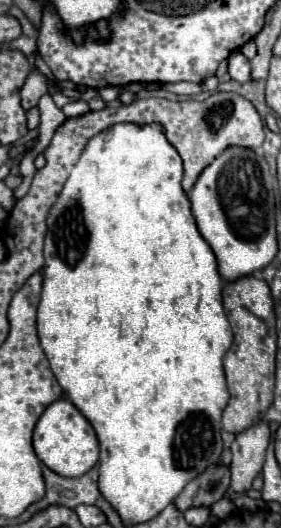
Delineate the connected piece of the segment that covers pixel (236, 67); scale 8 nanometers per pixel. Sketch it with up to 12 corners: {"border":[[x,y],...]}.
{"border":[[240,51],[228,57],[228,75],[250,81],[250,59]]}

